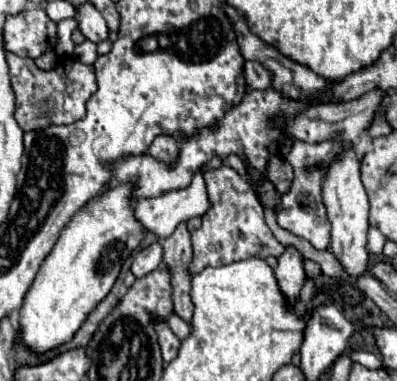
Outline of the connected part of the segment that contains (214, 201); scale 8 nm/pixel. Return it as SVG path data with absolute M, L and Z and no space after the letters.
M218 167L206 171L204 181L208 189L210 209L202 215L200 229L192 231L194 255L188 263L190 275L200 273L204 267L226 265L248 257L280 257L284 253L284 245L278 243L268 229L264 221L264 209L246 179L242 179L232 167Z

